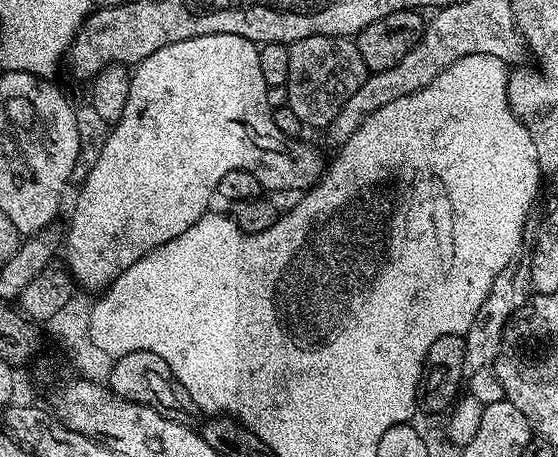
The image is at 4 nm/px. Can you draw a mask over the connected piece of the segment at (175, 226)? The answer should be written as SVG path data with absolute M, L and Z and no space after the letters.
M211 32L209 36L199 36L190 38L186 42L174 42L170 46L162 46L154 54L150 54L140 64L135 65L130 82L130 98L126 98L126 110L122 110L122 118L118 118L116 124L111 125L108 137L104 140L104 145L100 148L100 153L96 156L96 161L92 164L92 169L88 172L88 177L84 180L84 185L80 188L80 193L76 196L76 209L72 212L72 225L66 228L66 252L68 248L68 260L66 267L72 273L73 281L84 288L89 288L93 294L99 294L105 288L121 276L134 262L138 262L150 250L170 242L170 238L178 238L178 234L190 230L198 218L202 218L205 212L213 207L212 200L216 196L218 182L222 182L225 174L230 174L230 170L246 170L258 178L261 189L272 192L292 192L295 188L307 190L324 175L326 171L326 160L323 160L314 149L308 144L299 144L301 141L296 138L289 138L274 126L272 110L268 105L268 87L262 78L262 69L258 66L259 47L251 40L242 38L238 34L218 34Z

